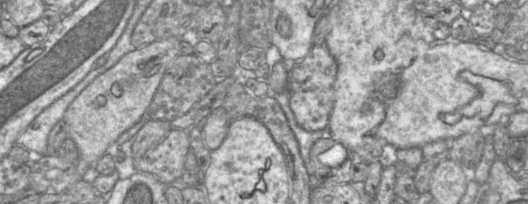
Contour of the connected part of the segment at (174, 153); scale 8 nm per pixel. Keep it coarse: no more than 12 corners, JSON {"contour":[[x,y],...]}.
{"contour":[[171,129],[134,169],[164,185],[181,178],[188,131]]}

